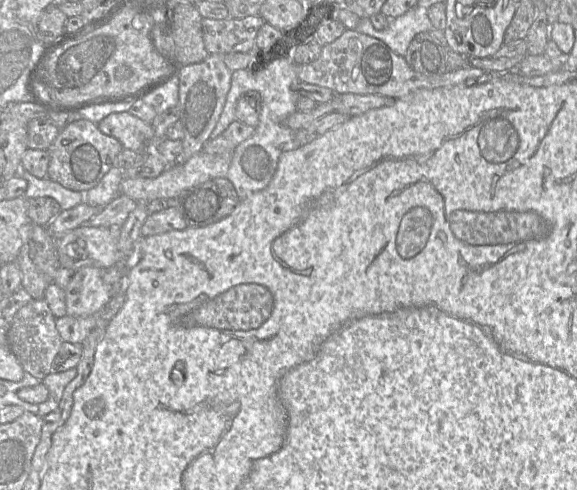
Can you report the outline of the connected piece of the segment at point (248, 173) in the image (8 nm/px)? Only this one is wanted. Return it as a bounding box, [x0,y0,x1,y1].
[211,57,300,201]

